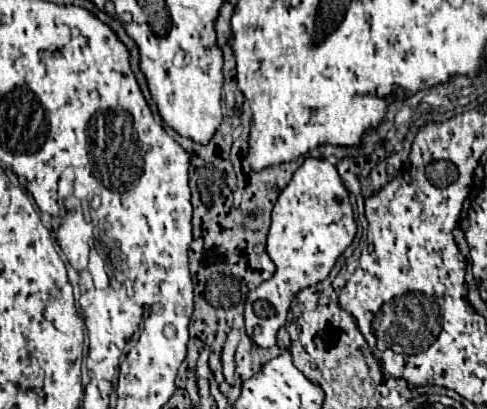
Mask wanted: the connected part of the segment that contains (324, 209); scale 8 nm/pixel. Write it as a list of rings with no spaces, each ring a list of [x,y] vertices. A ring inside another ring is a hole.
[[[306,158],[294,172],[288,186],[280,192],[272,210],[266,251],[276,264],[276,272],[246,296],[246,334],[256,346],[276,346],[278,330],[286,324],[288,306],[294,296],[300,290],[322,282],[334,268],[340,254],[352,244],[354,236],[356,222],[348,190],[344,188],[336,166],[326,158]]]

